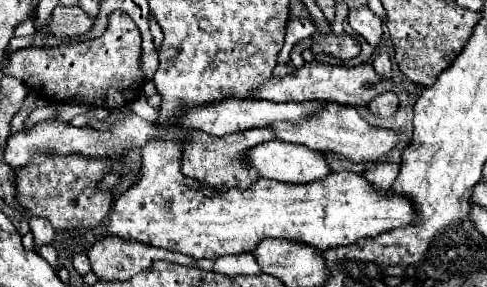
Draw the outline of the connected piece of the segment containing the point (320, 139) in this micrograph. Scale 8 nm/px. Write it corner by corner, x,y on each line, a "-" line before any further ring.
327,103
325,111
311,117
303,119
297,123
287,123
279,121
271,125
271,129
277,133
277,139
287,141
287,143
299,143
315,151
333,151
343,157
347,157
353,163
375,163
381,157
389,155
395,149
405,149
411,143
403,143
403,133
393,131
393,129
383,129
383,127
373,127
361,119
355,107
349,105
339,105
339,103

